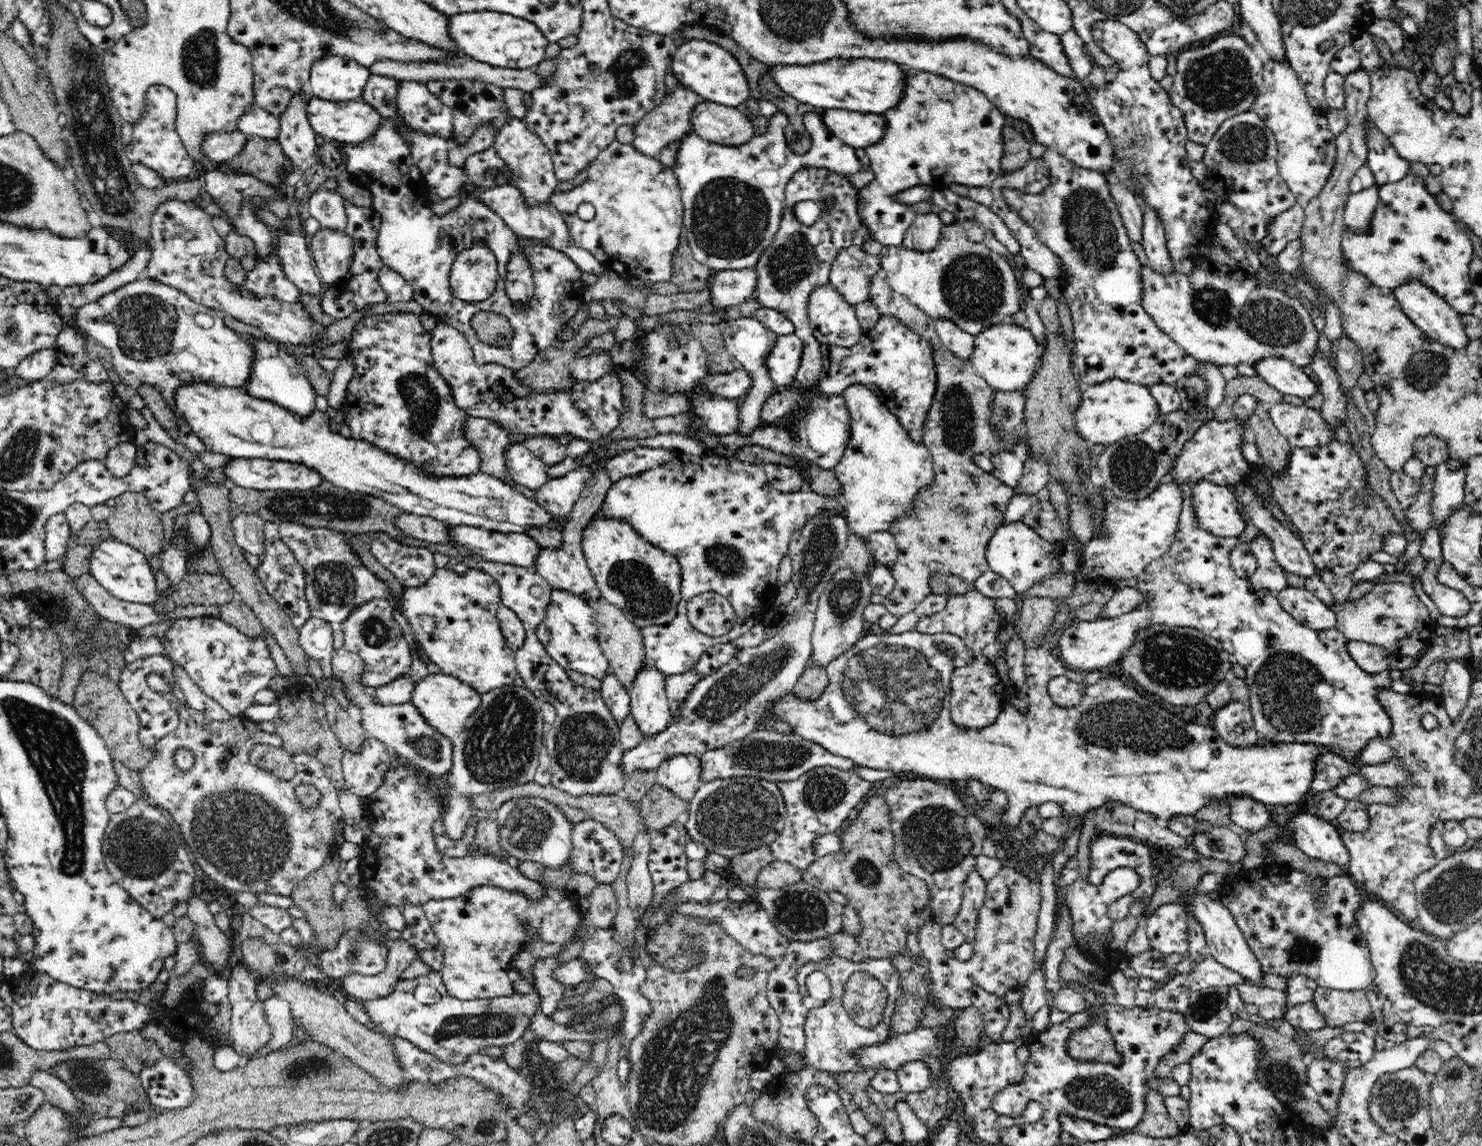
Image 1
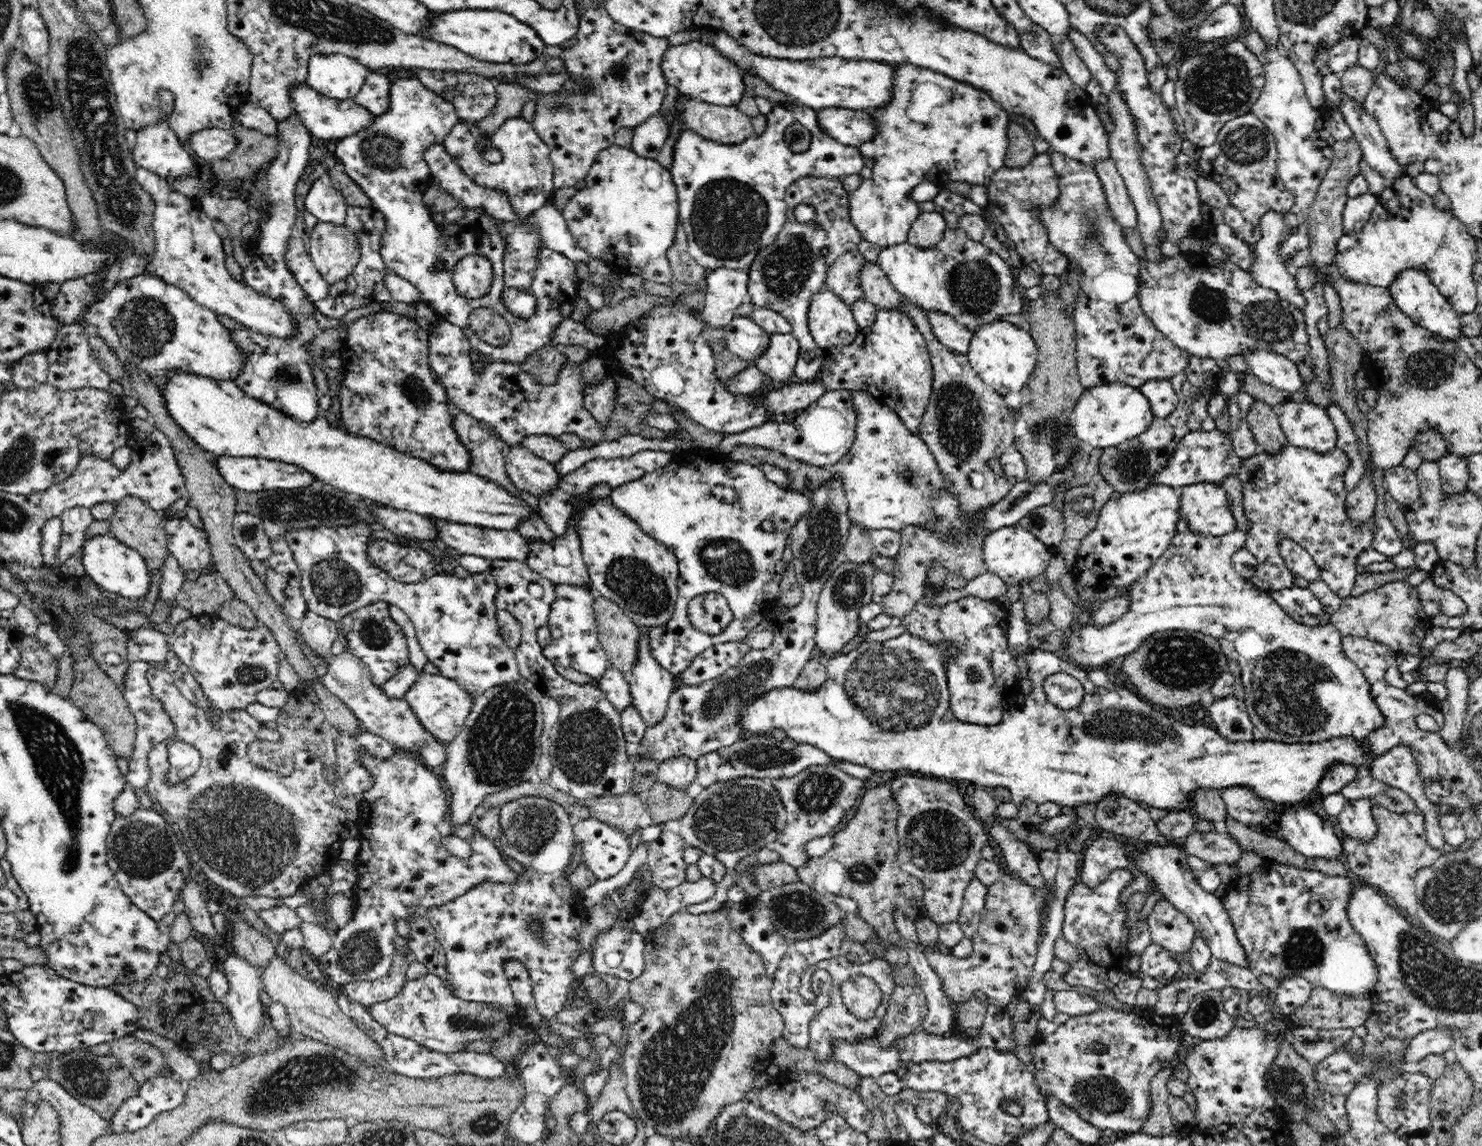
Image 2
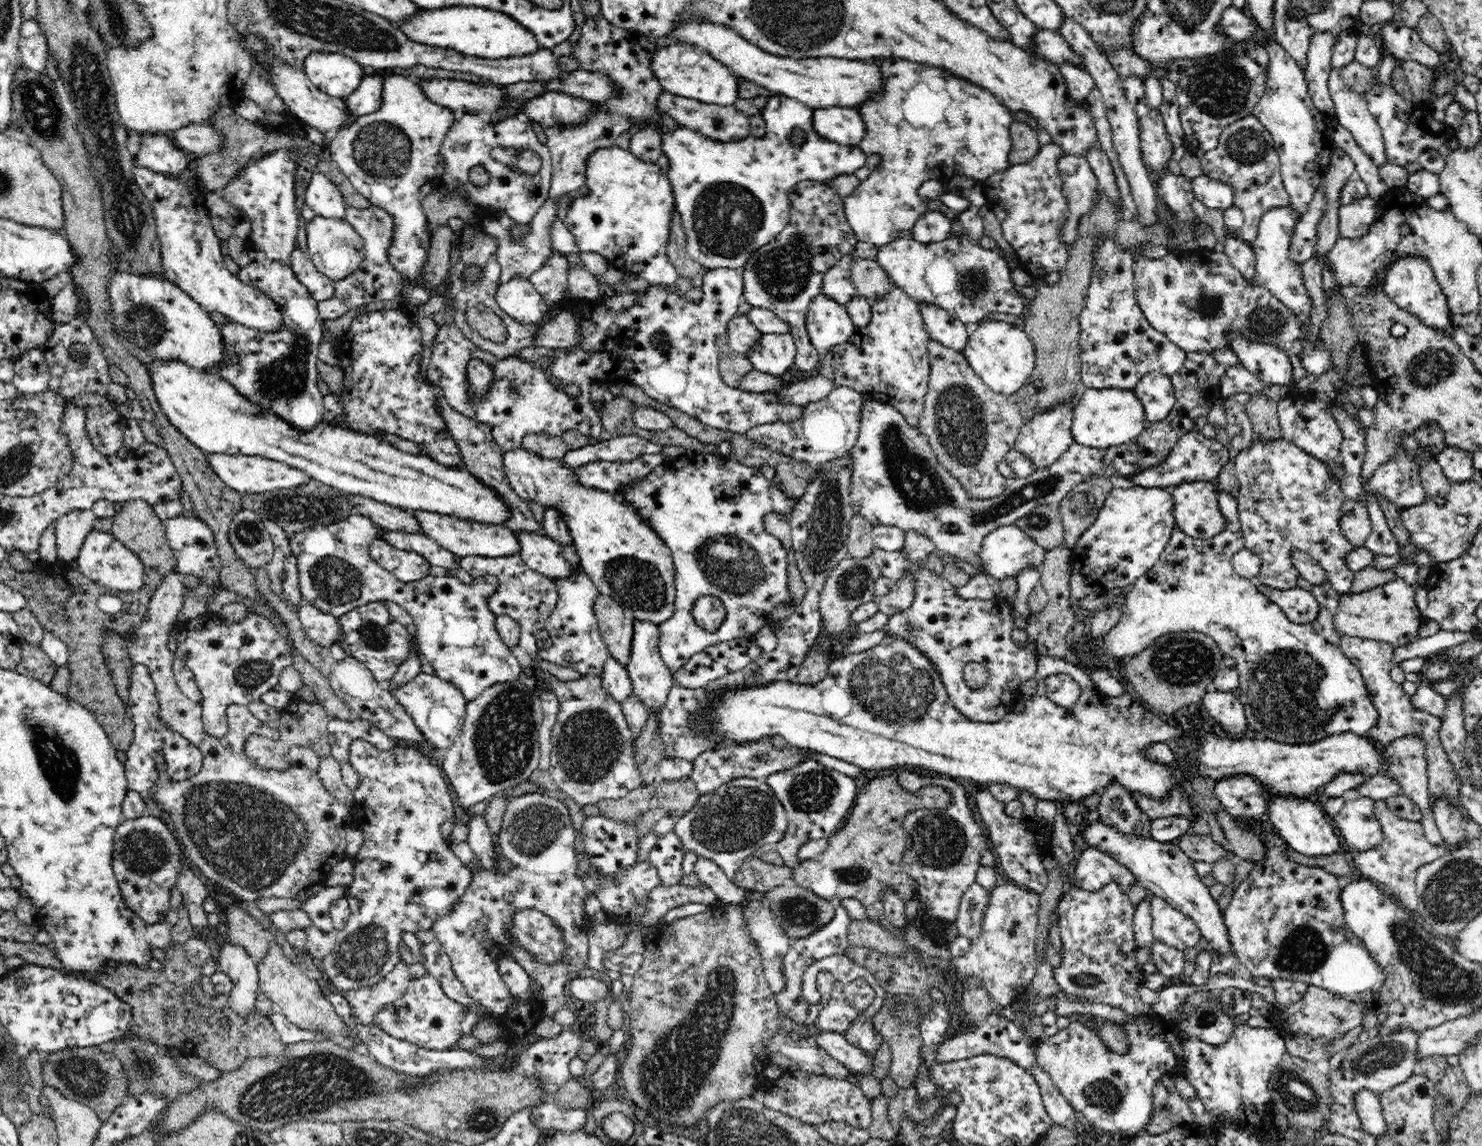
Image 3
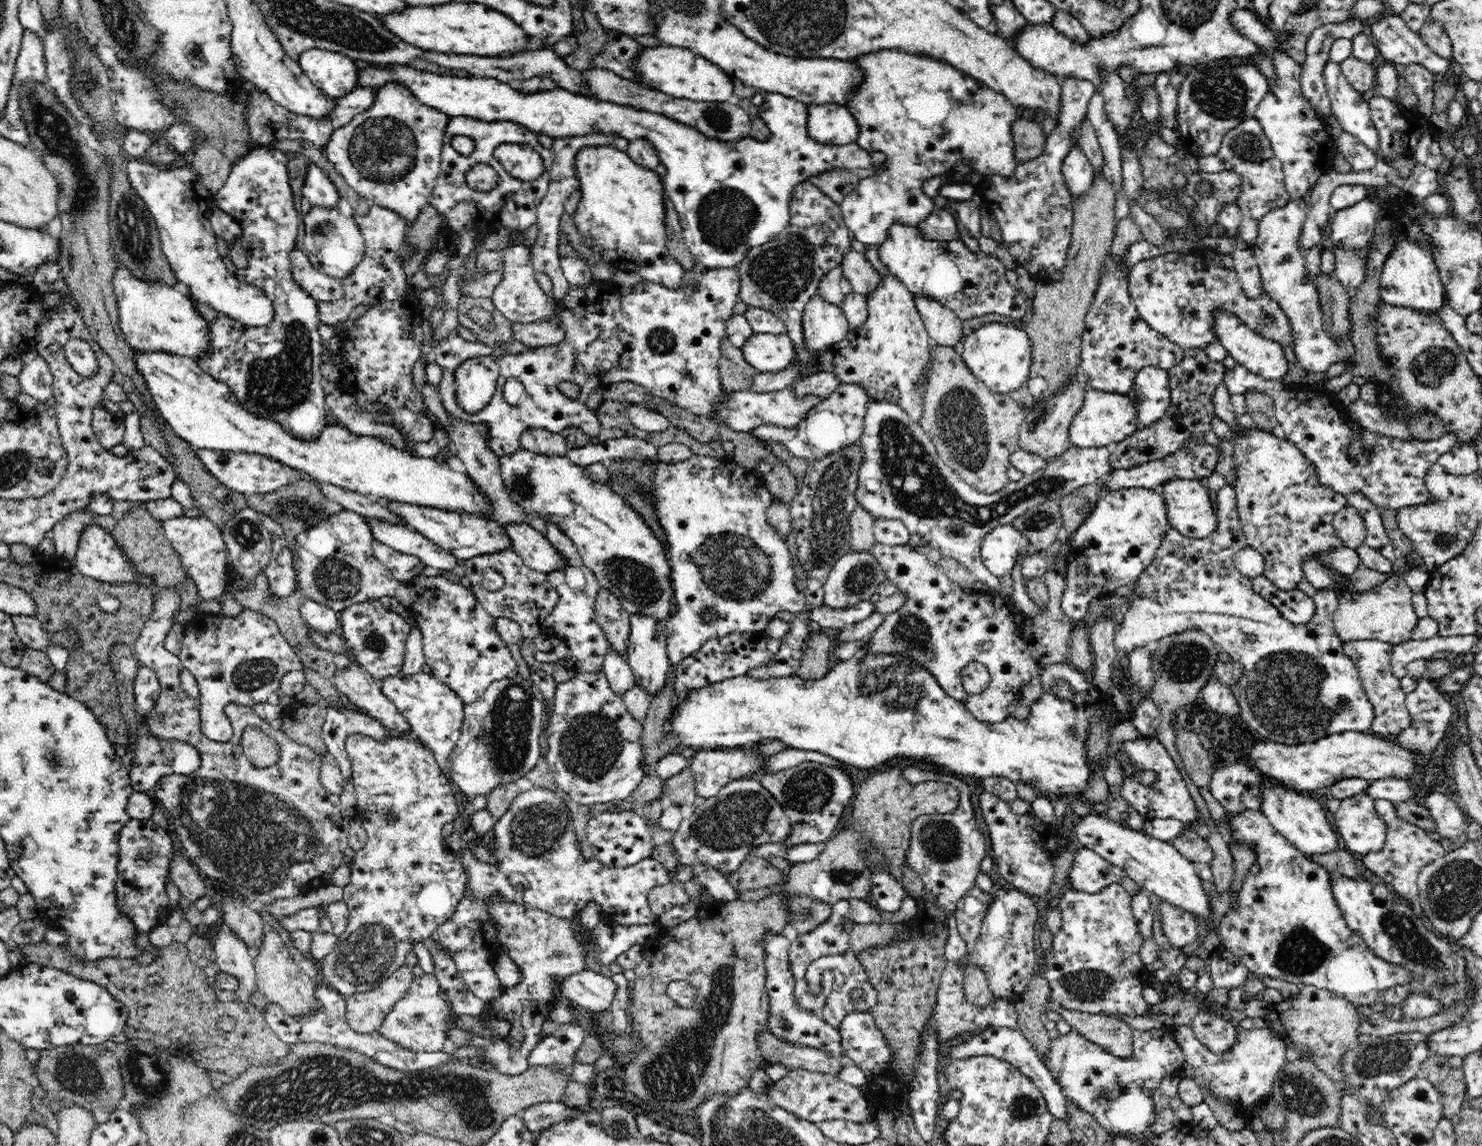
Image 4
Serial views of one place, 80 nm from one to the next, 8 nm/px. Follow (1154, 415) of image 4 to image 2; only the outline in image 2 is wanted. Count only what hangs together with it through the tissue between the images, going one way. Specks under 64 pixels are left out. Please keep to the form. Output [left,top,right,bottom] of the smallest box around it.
[1139,379,1179,418]

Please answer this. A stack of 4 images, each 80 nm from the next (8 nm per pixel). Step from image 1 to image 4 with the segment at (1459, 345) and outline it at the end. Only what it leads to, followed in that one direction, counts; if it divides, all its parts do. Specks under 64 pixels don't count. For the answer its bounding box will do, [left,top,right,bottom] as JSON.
[1380,237,1446,316]

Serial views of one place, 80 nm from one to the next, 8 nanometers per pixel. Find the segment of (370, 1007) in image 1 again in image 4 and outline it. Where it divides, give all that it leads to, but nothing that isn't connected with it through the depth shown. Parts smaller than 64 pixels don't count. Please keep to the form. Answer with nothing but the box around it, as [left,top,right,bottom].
[379,973,454,1052]

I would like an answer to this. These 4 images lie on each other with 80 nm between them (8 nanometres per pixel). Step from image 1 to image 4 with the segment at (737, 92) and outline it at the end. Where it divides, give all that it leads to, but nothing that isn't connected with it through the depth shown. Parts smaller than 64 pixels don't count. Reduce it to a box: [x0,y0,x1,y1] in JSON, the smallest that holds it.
[636,45,735,103]

